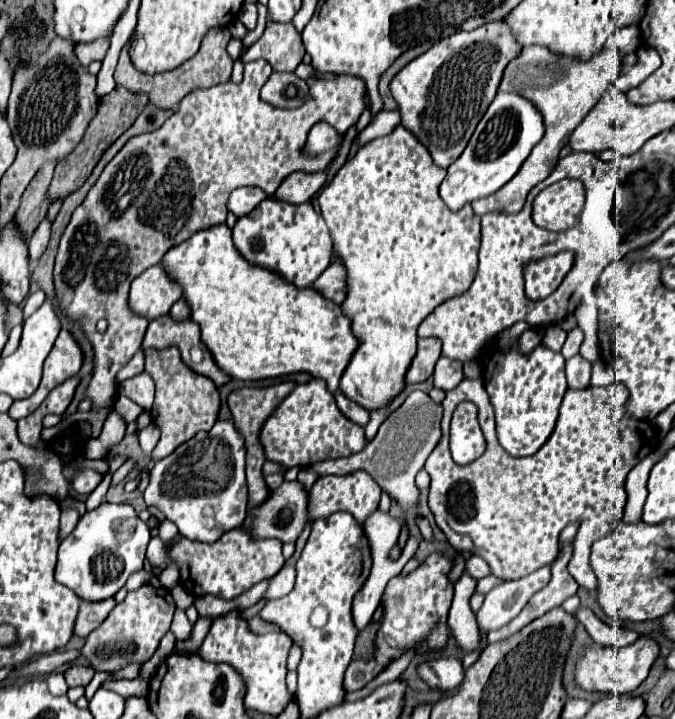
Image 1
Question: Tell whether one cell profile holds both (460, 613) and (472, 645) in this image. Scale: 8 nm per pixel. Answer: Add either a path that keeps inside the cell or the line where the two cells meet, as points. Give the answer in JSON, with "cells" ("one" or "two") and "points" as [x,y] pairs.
{"cells":"one","points":[[463,629]]}

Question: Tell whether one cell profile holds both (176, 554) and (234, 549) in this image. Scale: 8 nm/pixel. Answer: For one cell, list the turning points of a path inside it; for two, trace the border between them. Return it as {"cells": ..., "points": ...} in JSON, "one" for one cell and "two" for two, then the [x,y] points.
{"cells":"one","points":[[227,560]]}

